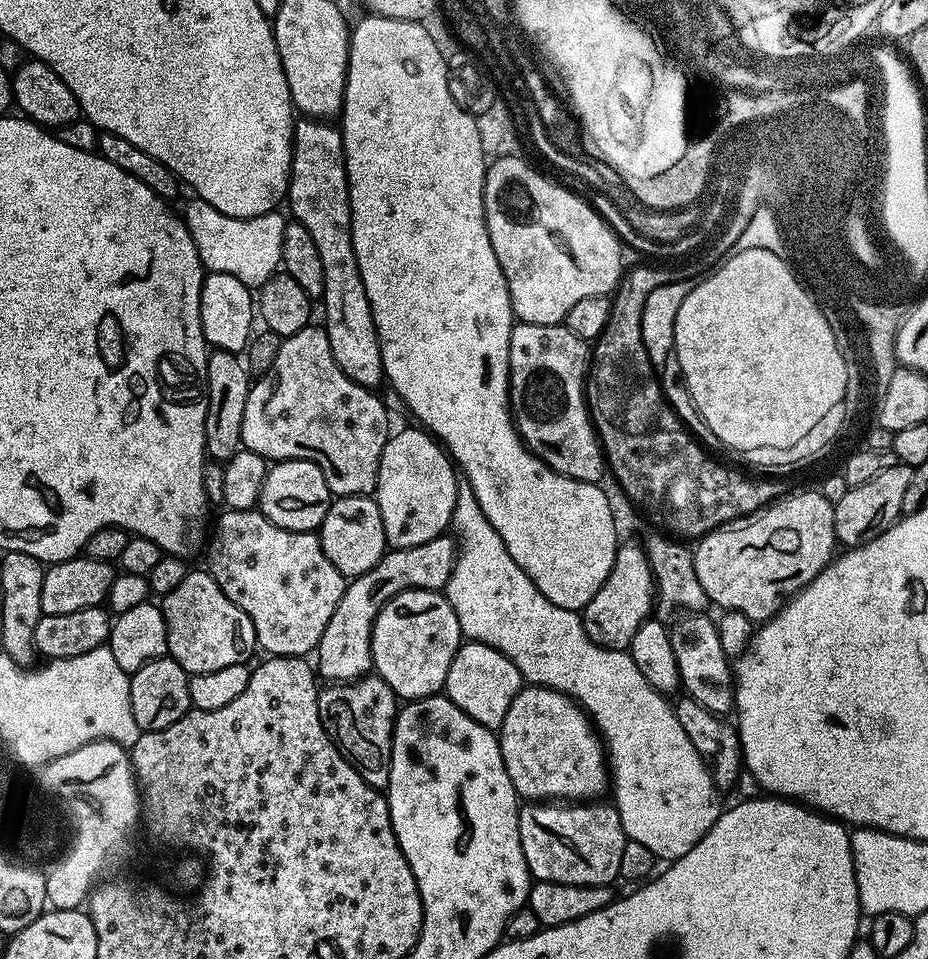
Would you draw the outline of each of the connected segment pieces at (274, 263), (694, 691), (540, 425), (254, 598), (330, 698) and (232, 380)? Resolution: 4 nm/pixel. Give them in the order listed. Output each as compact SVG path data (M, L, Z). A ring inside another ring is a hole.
M192 198L182 212L182 219L190 238L194 238L198 258L208 272L230 274L247 288L256 290L281 267L282 230L286 223L282 213L277 210L254 218L230 218L230 214L214 210L210 202Z
M708 614L681 615L671 625L670 642L674 646L683 691L694 697L706 710L728 714L734 708L734 668L722 650L722 642L718 642L716 620L704 615Z
M513 323L508 359L508 403L524 445L538 459L549 464L552 471L587 484L600 484L604 472L606 476L606 457L588 411L586 373L589 363L589 345L574 334L570 334L570 330L564 327L563 323Z
M224 510L220 517L215 517L214 523L210 528L210 535L206 540L206 553L208 552L208 564L206 571L214 578L214 582L218 582L218 586L222 590L222 594L226 594L226 598L230 598L230 602L234 602L234 606L238 606L250 618L250 622L254 622L254 630L256 631L256 642L261 649L265 648L268 656L303 656L307 657L309 653L316 647L316 643L322 638L322 630L326 630L326 622L330 622L330 614L334 614L334 609L338 607L338 602L342 598L346 587L345 577L334 566L334 562L330 562L330 558L326 558L326 554L322 554L322 542L316 532L295 532L294 530L286 530L282 526L278 526L274 522L267 520L259 510Z
M375 674L324 687L319 689L318 714L328 735L335 740L337 748L352 761L358 774L362 774L370 787L387 789L392 761L392 731L398 711L395 690Z
M213 349L205 359L207 382L205 384L205 411L202 421L202 445L209 459L226 462L241 447L242 417L245 414L246 398L252 385L251 378L233 352Z

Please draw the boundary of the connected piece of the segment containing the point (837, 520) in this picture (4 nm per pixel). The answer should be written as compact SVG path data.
M897 463L882 474L862 482L862 486L849 488L846 498L834 506L834 530L836 539L845 549L857 548L860 544L870 542L880 536L891 524L895 524L902 515L902 497L908 484L912 468L904 463Z

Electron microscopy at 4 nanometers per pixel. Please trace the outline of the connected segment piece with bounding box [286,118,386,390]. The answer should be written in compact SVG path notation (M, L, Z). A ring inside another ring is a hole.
M300 118L295 121L292 130L292 169L290 170L290 178L288 179L288 195L286 197L287 207L292 207L291 219L295 223L306 226L306 231L310 233L310 238L314 238L314 246L318 246L318 255L322 258L322 274L324 275L324 294L322 303L324 303L324 321L322 327L324 333L330 338L330 350L334 354L334 362L338 362L338 366L342 370L342 374L346 374L346 378L350 378L354 382L358 382L358 386L363 388L379 389L379 384L385 383L384 363L382 362L382 350L380 349L380 339L376 333L374 326L374 314L370 310L370 302L366 298L366 286L362 282L362 274L358 270L358 258L354 254L354 242L352 241L352 215L350 214L350 198L348 197L348 175L346 174L346 162L344 161L344 137L341 129L336 128L332 122L325 122L320 118Z

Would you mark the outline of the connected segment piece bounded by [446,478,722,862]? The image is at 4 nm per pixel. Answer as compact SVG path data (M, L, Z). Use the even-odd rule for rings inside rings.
M463 478L456 482L450 528L458 541L458 551L454 570L448 579L446 595L458 618L461 633L469 641L484 643L512 659L529 685L561 692L588 713L592 727L600 733L606 749L606 763L610 769L610 796L613 796L611 799L614 807L622 818L622 830L627 839L642 842L642 846L647 846L664 862L677 860L679 856L689 852L720 817L721 793L712 781L708 767L698 754L694 742L686 738L686 730L682 730L682 722L678 722L675 707L664 701L667 700L665 693L654 690L654 686L650 686L650 682L642 678L642 670L634 666L634 658L627 650L598 646L586 634L579 611L554 606L554 602L550 602L550 598L546 598L546 594L542 594L534 586L522 566L518 566L518 562L510 558L506 542L498 538L498 530L490 526L486 514L482 514L482 506L478 506L478 498L474 498L470 482Z

